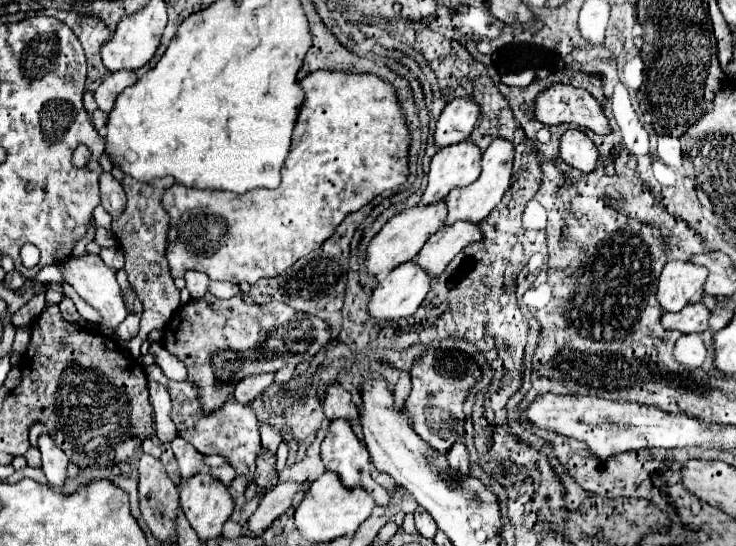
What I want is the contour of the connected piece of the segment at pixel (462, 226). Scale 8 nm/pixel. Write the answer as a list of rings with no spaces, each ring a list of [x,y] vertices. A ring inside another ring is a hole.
[[[456,222],[452,228],[442,228],[424,244],[424,248],[416,256],[416,264],[424,268],[430,278],[438,278],[450,260],[470,242],[480,240],[478,224],[474,222]]]

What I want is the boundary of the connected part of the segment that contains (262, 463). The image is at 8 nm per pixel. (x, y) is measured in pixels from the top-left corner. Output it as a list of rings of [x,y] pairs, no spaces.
[[[262,450],[258,456],[258,462],[256,462],[256,472],[252,476],[258,482],[258,488],[264,488],[268,484],[278,484],[274,464],[276,464],[276,456],[270,456],[268,452]]]

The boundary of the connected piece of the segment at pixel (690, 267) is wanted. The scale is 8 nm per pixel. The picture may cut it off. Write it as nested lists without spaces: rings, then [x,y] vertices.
[[[668,262],[658,280],[656,300],[664,312],[680,312],[688,304],[700,302],[708,272],[692,262]]]

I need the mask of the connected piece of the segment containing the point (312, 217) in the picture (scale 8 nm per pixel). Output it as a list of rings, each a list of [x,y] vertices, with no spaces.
[[[316,70],[310,72],[308,76],[304,76],[300,80],[300,88],[304,90],[304,102],[302,108],[298,110],[298,120],[294,126],[294,134],[292,134],[292,146],[290,146],[290,156],[282,166],[282,182],[276,190],[266,190],[266,188],[256,188],[254,192],[246,192],[246,194],[234,194],[234,192],[214,192],[214,190],[194,190],[194,188],[186,188],[182,184],[174,184],[172,188],[168,188],[162,196],[162,206],[166,208],[166,212],[170,214],[170,230],[168,230],[168,242],[166,242],[166,258],[170,264],[170,274],[172,278],[182,278],[186,274],[186,270],[198,270],[208,274],[210,280],[230,280],[236,278],[238,282],[250,282],[254,284],[254,280],[258,278],[272,278],[282,274],[288,266],[292,266],[298,258],[310,254],[312,250],[320,248],[322,242],[326,238],[332,236],[332,232],[336,230],[336,226],[344,220],[346,214],[360,210],[364,204],[368,204],[374,196],[382,194],[384,190],[392,190],[398,188],[400,184],[406,182],[408,178],[408,144],[410,144],[410,136],[406,130],[406,122],[404,116],[400,112],[398,100],[396,100],[396,92],[390,84],[382,82],[380,78],[372,76],[372,74],[344,74],[344,72],[330,72],[330,70]]]

